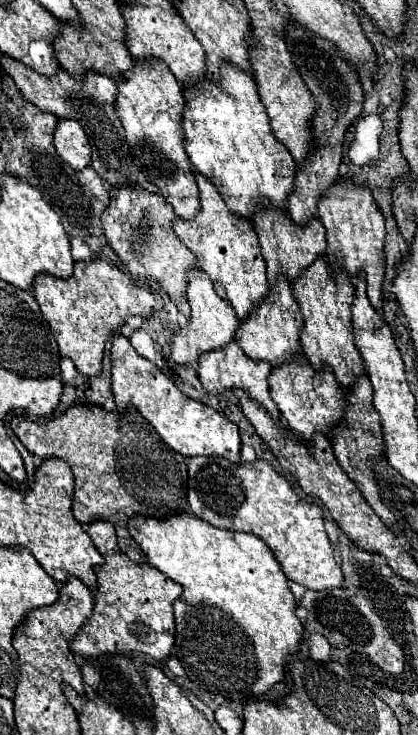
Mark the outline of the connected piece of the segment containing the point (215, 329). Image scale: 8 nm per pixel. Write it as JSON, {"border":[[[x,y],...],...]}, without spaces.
{"border":[[[194,270],[190,272],[190,280],[188,280],[188,302],[192,308],[192,316],[188,320],[186,326],[182,326],[176,334],[174,334],[174,346],[172,346],[172,360],[180,366],[192,366],[194,370],[198,368],[198,360],[202,354],[224,348],[226,344],[230,344],[236,336],[238,330],[238,318],[234,314],[234,308],[228,300],[222,300],[216,292],[214,292],[214,284],[212,280],[202,272],[202,270]]]}

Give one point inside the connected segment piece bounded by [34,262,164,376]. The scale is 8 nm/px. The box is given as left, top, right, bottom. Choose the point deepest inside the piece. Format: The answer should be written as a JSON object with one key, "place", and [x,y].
{"place":[84,310]}

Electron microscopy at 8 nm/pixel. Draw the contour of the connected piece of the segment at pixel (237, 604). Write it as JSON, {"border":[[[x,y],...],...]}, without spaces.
{"border":[[[190,514],[168,520],[134,516],[128,522],[128,530],[144,550],[148,562],[184,588],[182,596],[174,602],[176,644],[172,656],[184,664],[186,676],[192,682],[220,700],[248,704],[284,680],[286,660],[298,654],[304,640],[304,624],[296,618],[298,604],[288,586],[288,578],[264,542],[252,534],[214,528]]]}

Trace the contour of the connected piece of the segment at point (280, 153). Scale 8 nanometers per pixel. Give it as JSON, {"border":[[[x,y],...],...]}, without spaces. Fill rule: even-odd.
{"border":[[[222,64],[220,70],[220,84],[206,80],[200,88],[184,88],[186,108],[182,124],[190,162],[218,188],[234,214],[252,222],[262,198],[286,212],[286,200],[296,180],[296,162],[288,148],[276,140],[254,78],[232,64]]]}

